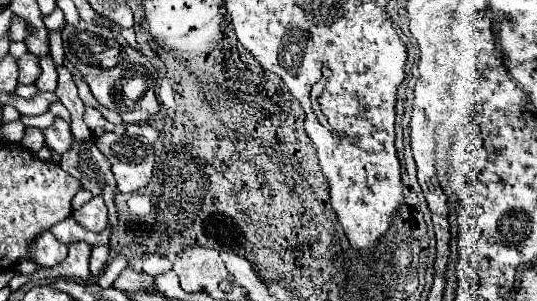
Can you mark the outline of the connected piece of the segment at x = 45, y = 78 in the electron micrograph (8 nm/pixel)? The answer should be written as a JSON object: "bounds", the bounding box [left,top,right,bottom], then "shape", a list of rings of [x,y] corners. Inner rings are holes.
{"bounds":[34,56,58,92],"shape":[[[42,56],[40,58],[40,68],[42,68],[42,74],[38,76],[38,80],[34,82],[34,86],[40,90],[40,92],[54,92],[56,86],[58,86],[58,74],[56,74],[56,64],[50,56]]]}

